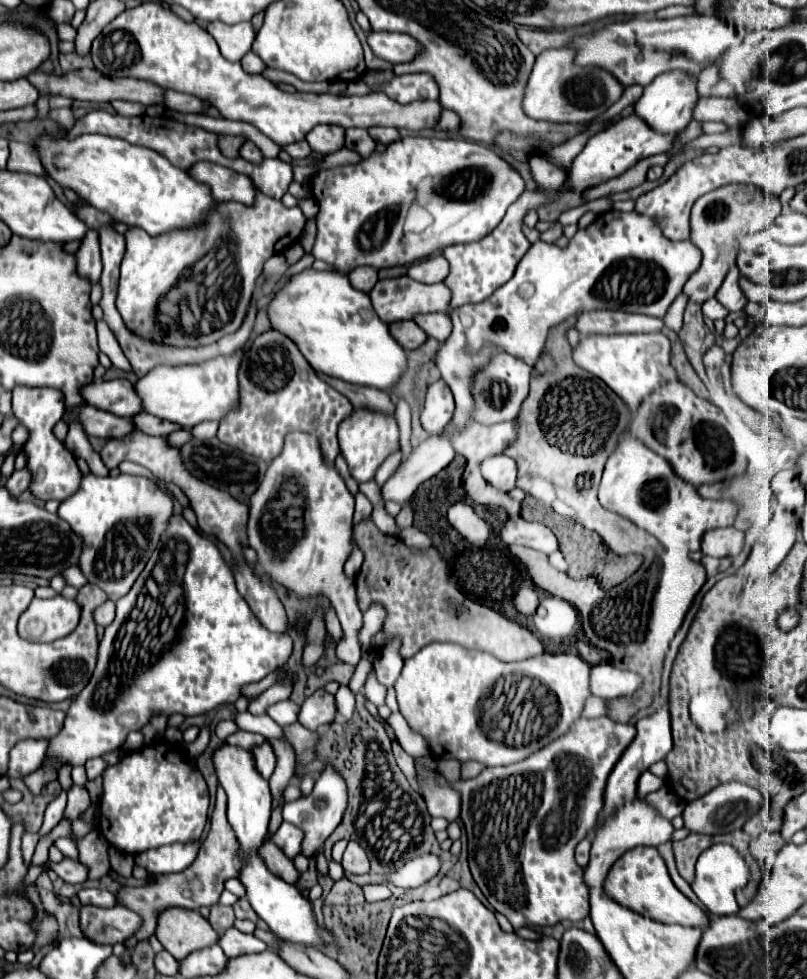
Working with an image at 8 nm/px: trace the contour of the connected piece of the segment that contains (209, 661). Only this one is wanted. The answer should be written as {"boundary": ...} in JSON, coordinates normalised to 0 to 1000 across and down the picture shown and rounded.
{"boundary":[[[213,526],[181,581],[173,585],[161,606],[144,614],[144,632],[131,640],[124,655],[116,689],[89,716],[74,749],[59,757],[59,773],[52,783],[94,783],[104,781],[109,775],[149,765],[156,751],[173,747],[191,730],[211,732],[223,728],[238,732],[280,718],[292,718],[300,700],[327,694],[342,681],[352,679],[359,667],[359,649],[332,647],[322,640],[307,616],[295,606],[290,585],[283,581],[273,561],[260,551],[248,549],[226,526]]]}

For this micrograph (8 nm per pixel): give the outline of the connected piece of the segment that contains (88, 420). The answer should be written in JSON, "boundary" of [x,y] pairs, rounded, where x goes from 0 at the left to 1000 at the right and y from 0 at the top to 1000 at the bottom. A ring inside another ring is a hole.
{"boundary":[[[97,414],[92,418],[79,420],[79,430],[89,432],[92,428],[99,430],[99,434],[104,436],[104,442],[112,446],[154,446],[156,442],[166,440],[164,430],[154,428],[154,426],[144,426],[141,422],[112,416],[112,414]]]}

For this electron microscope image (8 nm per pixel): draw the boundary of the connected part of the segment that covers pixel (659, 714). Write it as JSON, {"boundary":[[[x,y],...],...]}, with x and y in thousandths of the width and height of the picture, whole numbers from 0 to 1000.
{"boundary":[[[818,722],[815,726],[810,726],[808,730],[803,730],[800,734],[793,734],[788,739],[788,753],[786,757],[776,763],[776,767],[771,769],[768,777],[763,779],[753,802],[751,802],[751,812],[748,812],[748,826],[741,835],[741,839],[751,837],[761,826],[766,826],[768,822],[788,816],[788,798],[791,794],[813,777],[820,777],[825,773],[825,769],[833,765],[833,751],[830,751],[830,726],[828,722]]]}

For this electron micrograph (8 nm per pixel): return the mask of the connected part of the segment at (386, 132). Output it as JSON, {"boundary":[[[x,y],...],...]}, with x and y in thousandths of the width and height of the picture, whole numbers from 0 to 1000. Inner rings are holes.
{"boundary":[[[458,130],[456,136],[463,140],[463,144],[478,146],[478,148],[496,142],[496,136],[491,132],[486,132],[486,130]]]}

